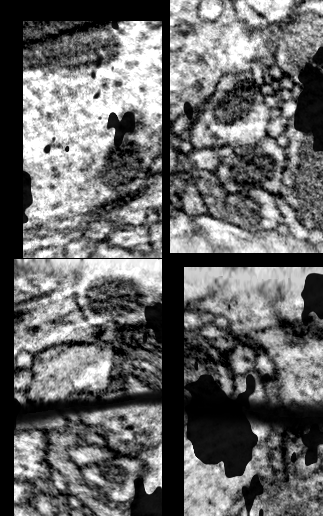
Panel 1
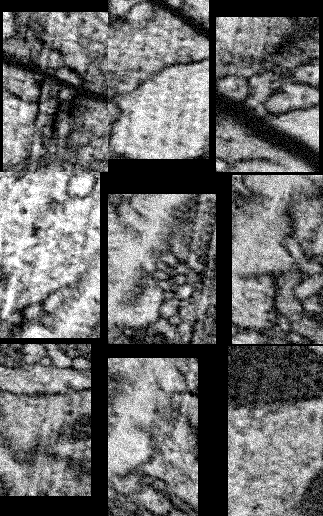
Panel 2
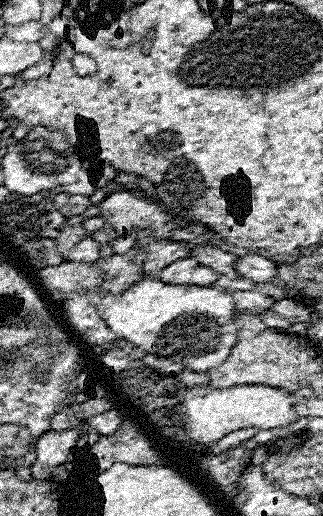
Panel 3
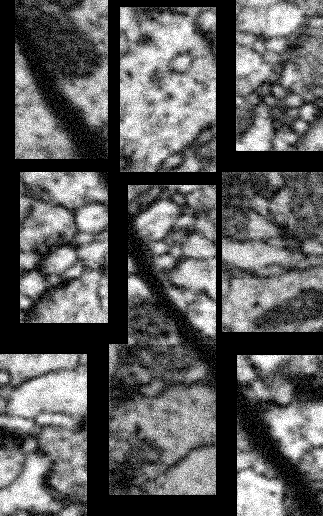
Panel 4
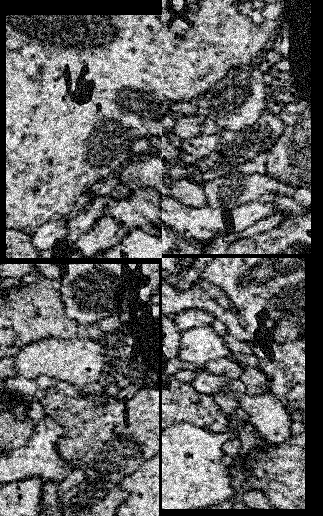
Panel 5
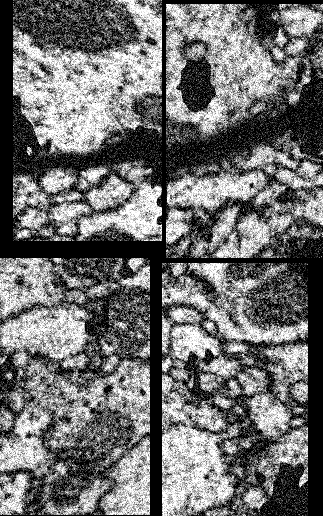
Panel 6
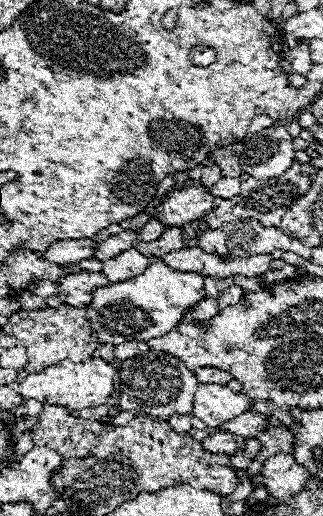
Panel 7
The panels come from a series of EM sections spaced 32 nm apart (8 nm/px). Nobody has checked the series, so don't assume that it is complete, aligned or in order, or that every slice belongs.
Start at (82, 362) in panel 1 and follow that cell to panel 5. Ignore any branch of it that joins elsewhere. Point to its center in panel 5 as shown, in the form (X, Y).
(77, 362)

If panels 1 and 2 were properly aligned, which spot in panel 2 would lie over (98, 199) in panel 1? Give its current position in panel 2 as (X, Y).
(279, 28)

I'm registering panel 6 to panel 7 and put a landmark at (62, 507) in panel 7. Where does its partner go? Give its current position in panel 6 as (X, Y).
(63, 471)

